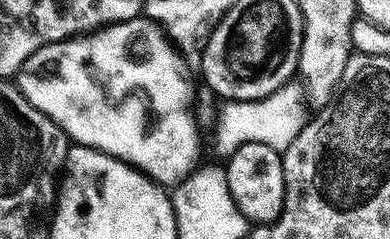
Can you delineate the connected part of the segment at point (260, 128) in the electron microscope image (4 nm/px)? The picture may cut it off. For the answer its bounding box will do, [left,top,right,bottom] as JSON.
[214,83,308,159]

